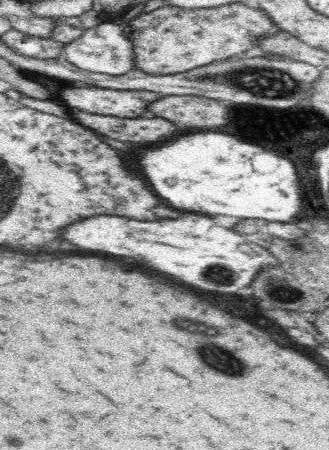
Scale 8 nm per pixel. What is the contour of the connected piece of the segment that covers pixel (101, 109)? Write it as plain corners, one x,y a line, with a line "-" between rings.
64,87
58,95
70,107
114,117
142,117
148,103
160,97
152,91
114,91
98,87

